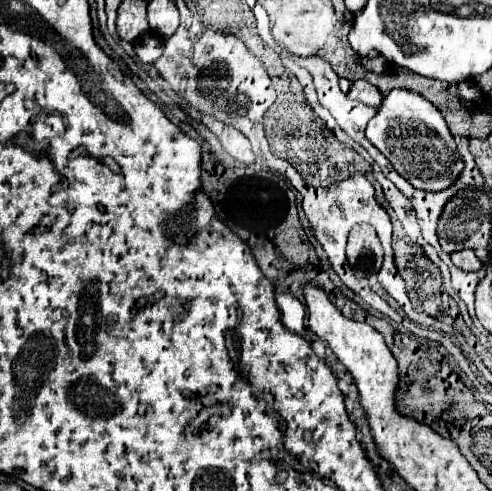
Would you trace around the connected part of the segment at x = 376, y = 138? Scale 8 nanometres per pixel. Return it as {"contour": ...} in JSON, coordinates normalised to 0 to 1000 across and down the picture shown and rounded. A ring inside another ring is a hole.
{"contour":[[[815,179],[795,183],[766,232],[750,244],[742,277],[754,293],[783,314],[799,342],[856,387],[900,387],[909,383],[941,346],[937,318],[929,314],[925,285],[896,236],[896,228],[848,187],[827,187]]]}

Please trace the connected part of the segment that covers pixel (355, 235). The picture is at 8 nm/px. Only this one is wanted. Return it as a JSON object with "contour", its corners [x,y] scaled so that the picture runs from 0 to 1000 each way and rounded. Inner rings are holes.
{"contour":[[[722,460],[709,473],[705,530],[726,566],[750,566],[770,554],[778,534],[778,505],[758,460]]]}

